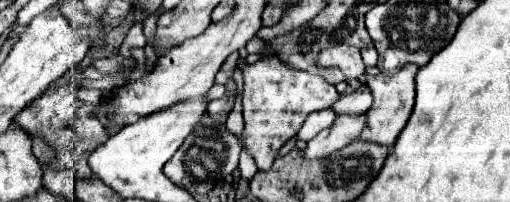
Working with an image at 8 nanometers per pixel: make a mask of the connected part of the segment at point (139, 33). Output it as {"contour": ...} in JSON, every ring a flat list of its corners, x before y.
{"contour":[[135,22,135,24,133,24,133,28,129,30,127,38,123,40,123,46,121,46,121,50,119,50,119,52,123,52,125,56,129,56,129,59,134,60,131,48,133,48,133,46,143,48,145,44,147,44,147,38,145,38,145,34,143,34,143,22]]}

